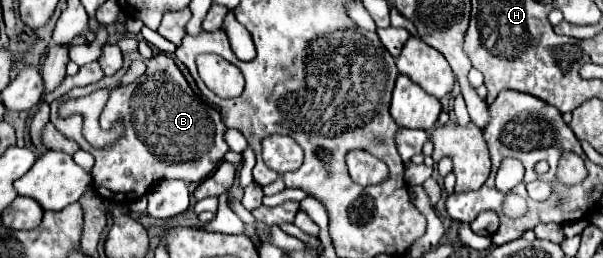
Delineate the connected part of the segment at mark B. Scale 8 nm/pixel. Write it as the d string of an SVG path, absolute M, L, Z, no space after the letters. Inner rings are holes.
M159 53L153 59L145 61L145 65L147 71L127 87L119 85L119 79L127 71L127 65L123 65L123 69L117 75L103 77L101 81L87 87L75 87L65 95L65 99L73 99L89 95L97 89L111 89L109 101L101 115L101 129L109 129L117 117L123 117L125 135L123 139L119 139L117 145L109 149L93 149L83 139L81 115L59 119L57 105L61 103L61 97L51 103L51 123L57 127L57 131L77 141L81 149L89 151L95 157L95 167L91 171L95 191L109 201L119 203L137 201L149 191L149 187L155 181L161 179L201 183L203 179L207 179L207 175L211 175L211 171L229 151L229 145L225 141L227 127L223 125L219 111L207 105L205 101L199 101L199 97L193 93L175 61Z

